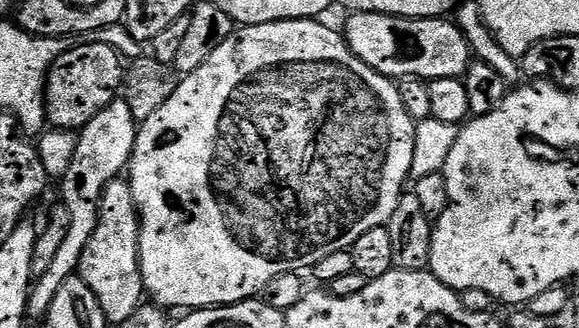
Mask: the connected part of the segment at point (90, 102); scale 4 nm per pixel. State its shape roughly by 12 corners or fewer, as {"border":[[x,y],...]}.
{"border":[[108,44],[48,69],[44,115],[79,130],[117,99],[126,64]]}

